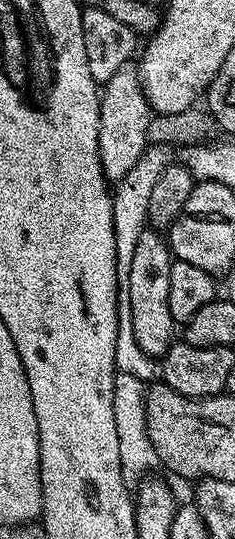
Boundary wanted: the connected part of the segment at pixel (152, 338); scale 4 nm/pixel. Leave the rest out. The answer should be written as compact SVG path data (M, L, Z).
M154 229L144 230L133 253L126 290L131 303L132 333L135 334L140 349L151 357L165 355L170 344L176 339L176 324L168 309L168 273L171 262L167 236Z

